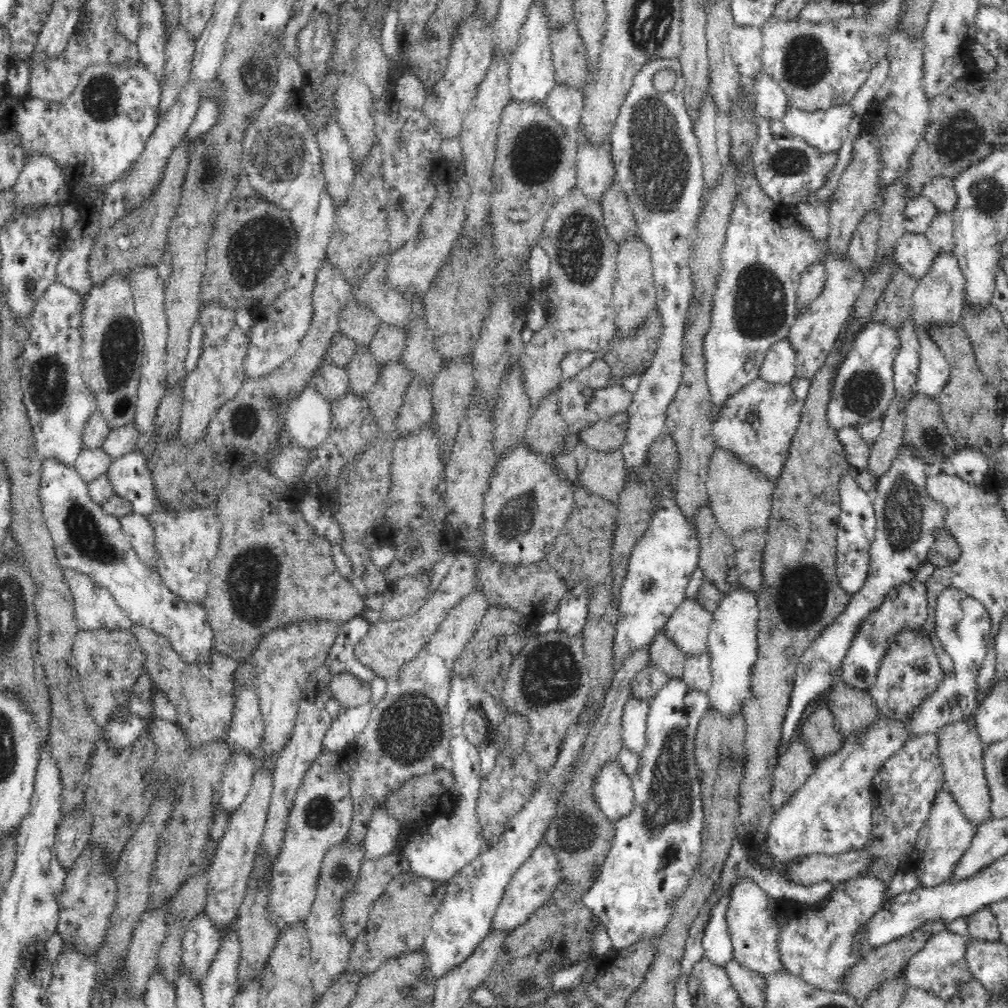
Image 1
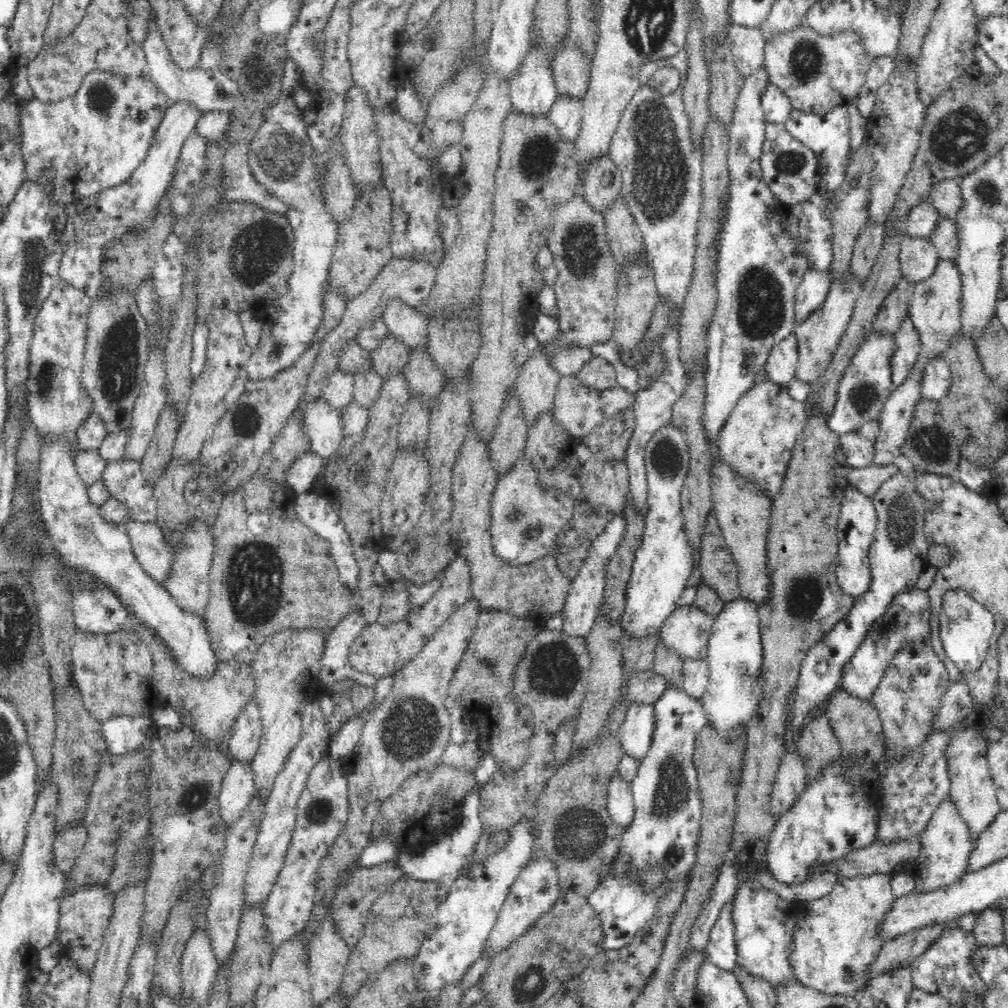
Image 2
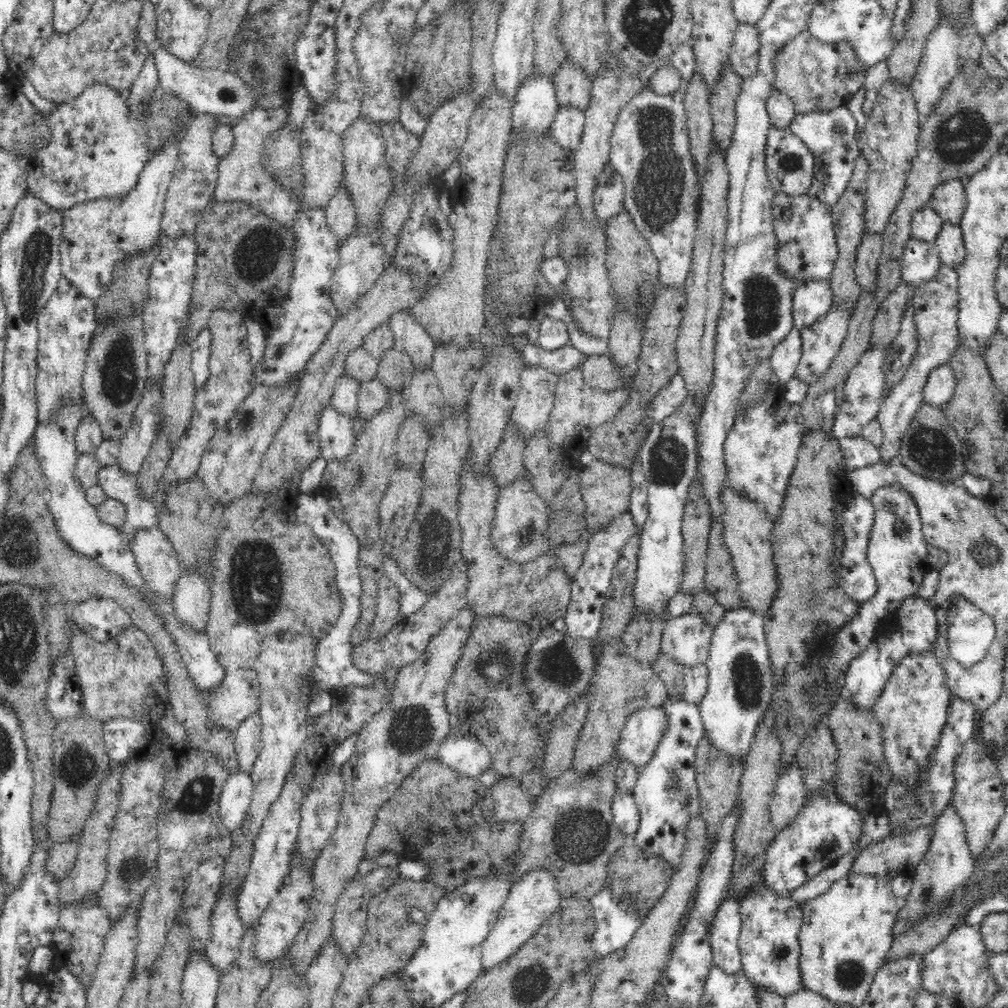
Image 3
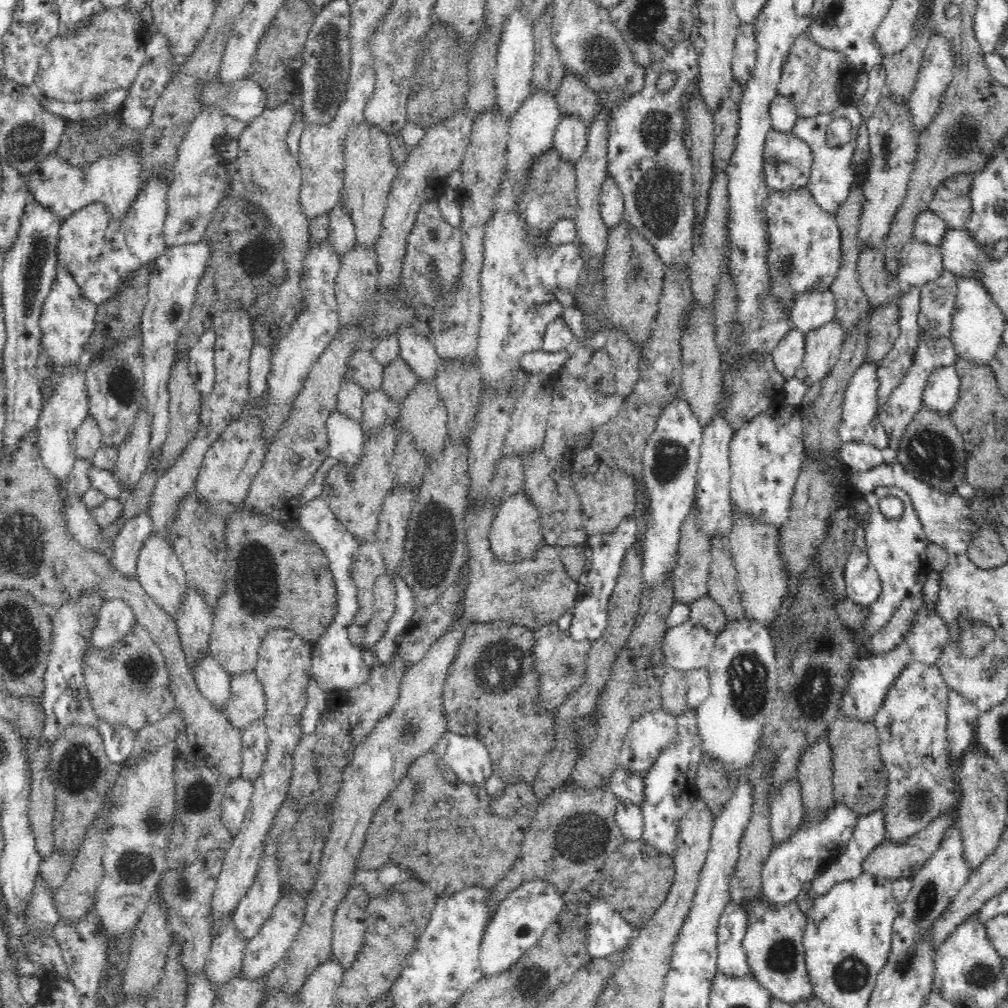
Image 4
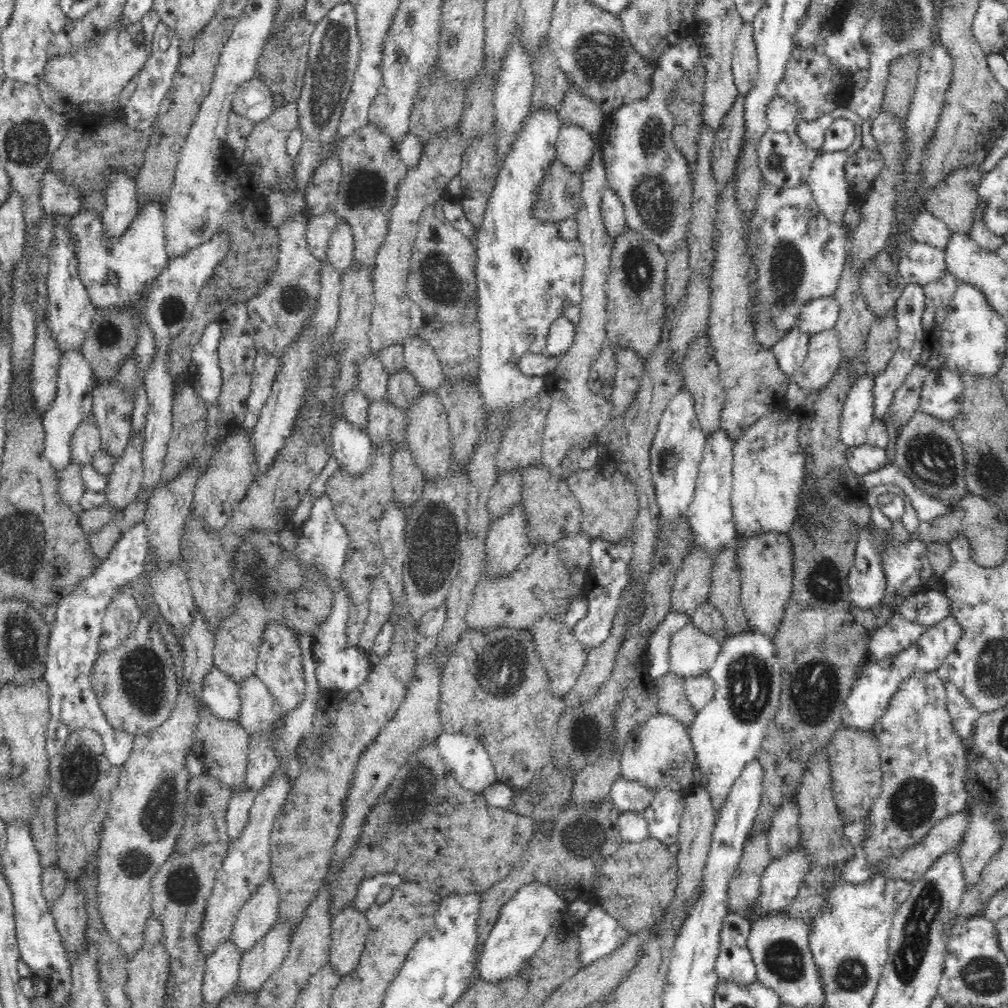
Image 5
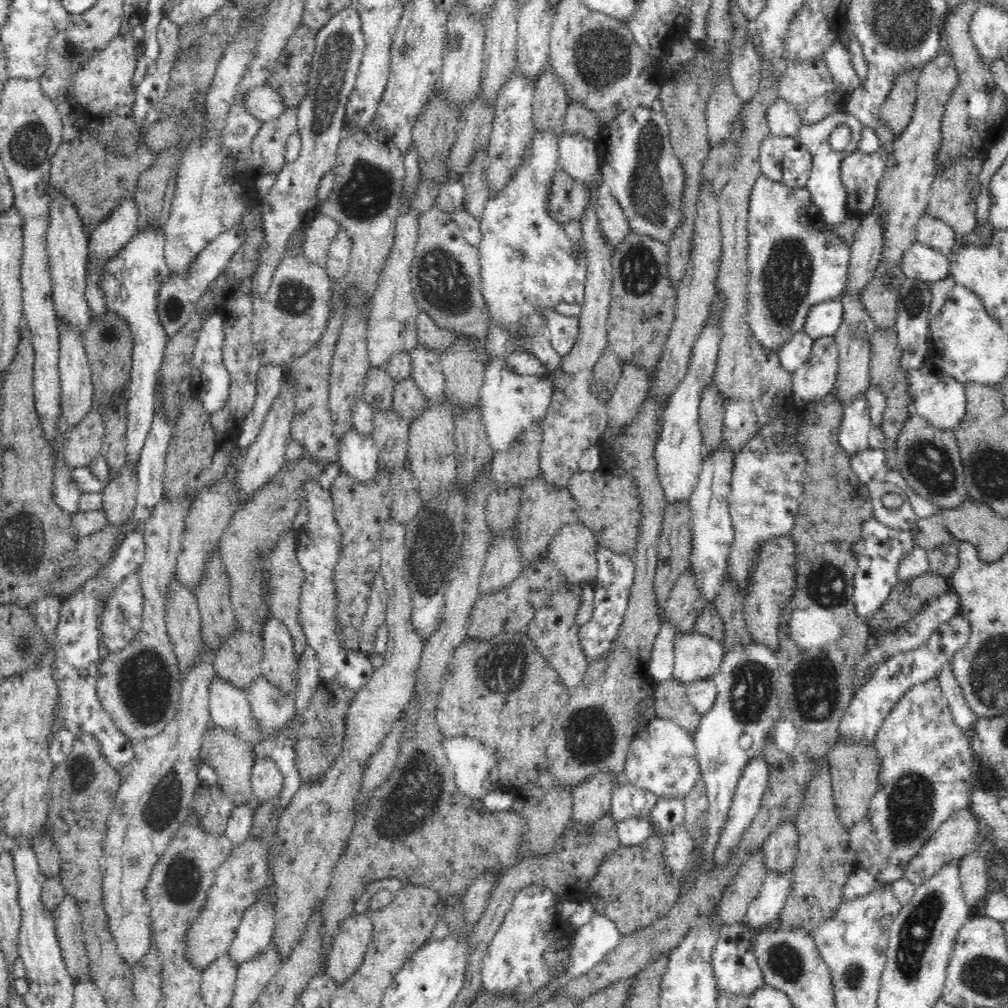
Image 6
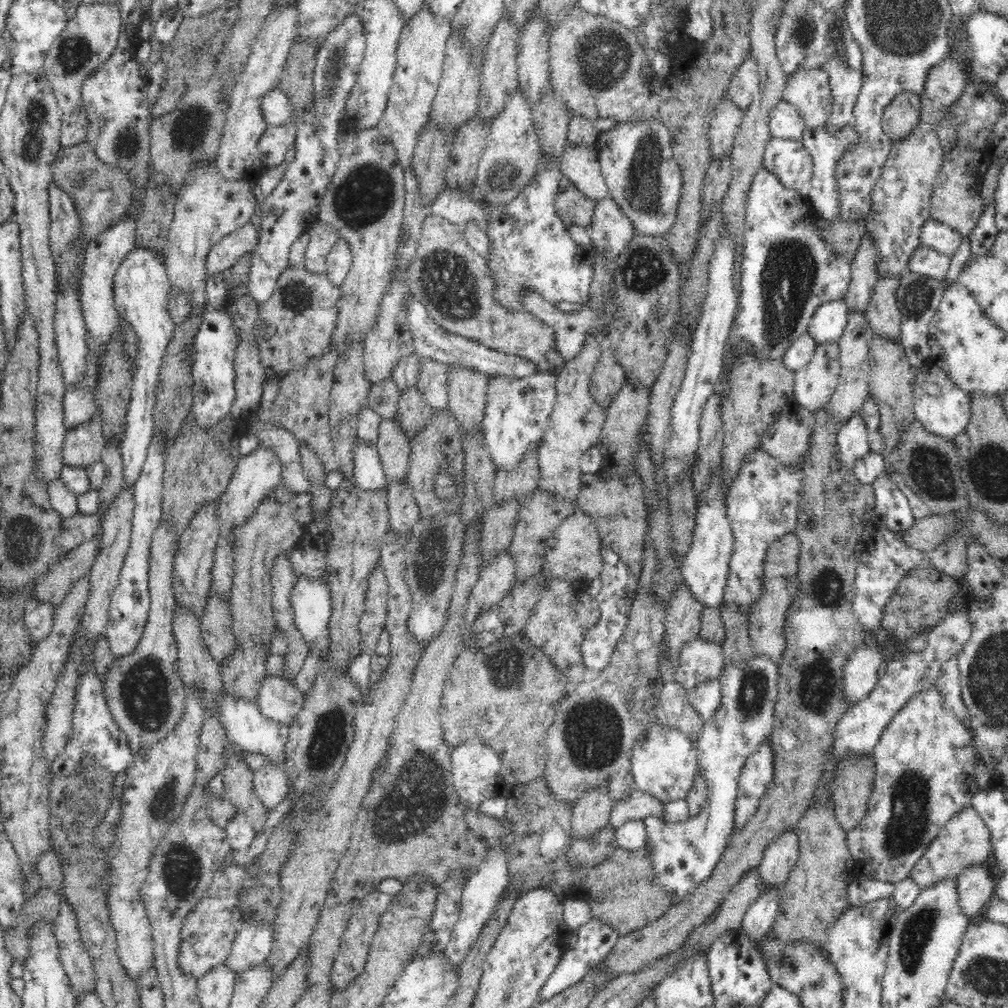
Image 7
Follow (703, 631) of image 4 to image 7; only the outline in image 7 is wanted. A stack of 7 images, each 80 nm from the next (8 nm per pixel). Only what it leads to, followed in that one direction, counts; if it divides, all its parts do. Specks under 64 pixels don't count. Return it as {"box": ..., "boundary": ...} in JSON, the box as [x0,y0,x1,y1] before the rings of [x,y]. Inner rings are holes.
{"box":[671,638,724,689],"boundary":[[[698,638],[683,644],[671,679],[691,689],[697,684],[716,680],[724,668],[722,645]]]}

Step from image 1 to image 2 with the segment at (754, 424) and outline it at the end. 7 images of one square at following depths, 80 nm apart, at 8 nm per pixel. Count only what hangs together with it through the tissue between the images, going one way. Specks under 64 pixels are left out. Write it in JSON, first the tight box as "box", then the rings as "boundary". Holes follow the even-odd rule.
{"box":[719,381,806,500],"boundary":[[[771,381],[754,384],[738,400],[719,432],[719,456],[773,500],[780,492],[797,436],[804,430],[806,419],[805,403],[792,398],[787,386]]]}

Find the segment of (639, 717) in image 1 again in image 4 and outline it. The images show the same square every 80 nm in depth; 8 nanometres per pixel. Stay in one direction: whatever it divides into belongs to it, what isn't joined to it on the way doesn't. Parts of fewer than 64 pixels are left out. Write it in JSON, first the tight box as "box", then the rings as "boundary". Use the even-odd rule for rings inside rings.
{"box":[618,712,678,778],"boundary":[[[648,712],[634,720],[623,741],[618,765],[634,771],[642,778],[649,768],[662,756],[665,748],[678,740],[678,723],[674,715],[665,712]]]}

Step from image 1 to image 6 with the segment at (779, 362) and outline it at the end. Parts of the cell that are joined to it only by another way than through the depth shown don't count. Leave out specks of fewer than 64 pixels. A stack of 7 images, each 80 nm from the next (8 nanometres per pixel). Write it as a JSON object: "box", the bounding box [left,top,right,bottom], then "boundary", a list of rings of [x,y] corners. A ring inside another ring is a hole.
{"box":[774,331,813,374],"boundary":[[[798,331],[777,348],[774,358],[781,362],[787,372],[793,374],[807,363],[813,342],[813,337],[806,334],[806,331]]]}

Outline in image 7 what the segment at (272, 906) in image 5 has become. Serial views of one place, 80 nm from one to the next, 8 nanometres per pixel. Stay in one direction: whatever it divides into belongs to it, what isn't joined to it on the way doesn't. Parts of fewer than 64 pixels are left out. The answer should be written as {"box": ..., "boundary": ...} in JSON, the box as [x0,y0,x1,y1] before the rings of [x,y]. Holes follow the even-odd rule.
{"box":[225,919,273,976],"boundary":[[[248,919],[240,923],[225,965],[238,976],[247,968],[261,965],[270,956],[273,947],[273,926]]]}

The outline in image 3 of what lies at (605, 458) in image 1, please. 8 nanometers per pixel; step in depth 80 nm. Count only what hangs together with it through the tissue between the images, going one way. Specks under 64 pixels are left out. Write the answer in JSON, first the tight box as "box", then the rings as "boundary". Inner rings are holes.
{"box":[579,459,631,530],"boundary":[[[594,459],[579,472],[581,495],[586,505],[586,526],[600,530],[610,525],[612,520],[629,512],[631,497],[631,471],[622,465],[605,463]]]}

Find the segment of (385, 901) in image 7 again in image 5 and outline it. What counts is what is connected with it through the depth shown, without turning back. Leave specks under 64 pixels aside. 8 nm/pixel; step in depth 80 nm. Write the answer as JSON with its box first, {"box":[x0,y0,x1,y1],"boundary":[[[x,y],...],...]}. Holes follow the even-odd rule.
{"box":[329,899,369,978],"boundary":[[[354,899],[347,907],[341,908],[331,921],[329,965],[342,978],[358,966],[369,924],[366,915],[358,911]]]}

